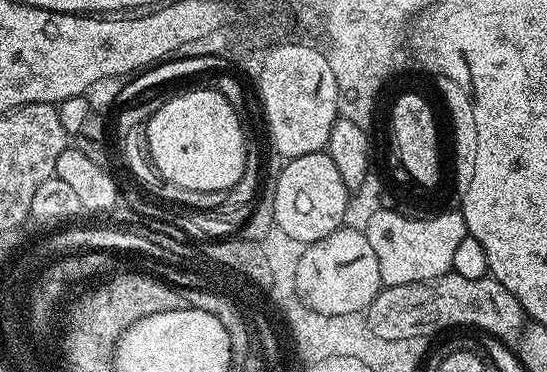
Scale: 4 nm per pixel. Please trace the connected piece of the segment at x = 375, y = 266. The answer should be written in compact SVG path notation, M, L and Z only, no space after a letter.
M344 225L335 231L337 273L341 273L337 281L323 277L323 283L313 285L313 279L309 283L309 277L313 275L313 243L308 243L306 246L309 248L309 253L302 253L295 270L296 292L317 313L326 315L357 313L368 307L383 290L381 265L377 263L377 253L373 253L373 248L362 230L354 231L350 225Z

